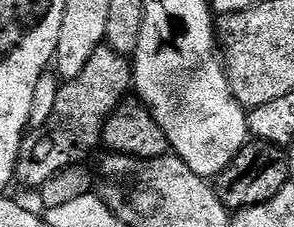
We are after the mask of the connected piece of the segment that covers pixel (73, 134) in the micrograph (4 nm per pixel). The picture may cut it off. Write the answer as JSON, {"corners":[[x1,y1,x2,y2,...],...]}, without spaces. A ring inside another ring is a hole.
{"corners":[[102,45,86,61,86,69,78,77,60,83,58,101,54,101,54,113,50,117,41,139,26,141,20,147,20,156,16,162,17,184,39,189,46,185,60,171,85,162,84,158,102,143,104,122,117,107,125,102,127,91,134,87,132,65,125,56,114,48]]}

